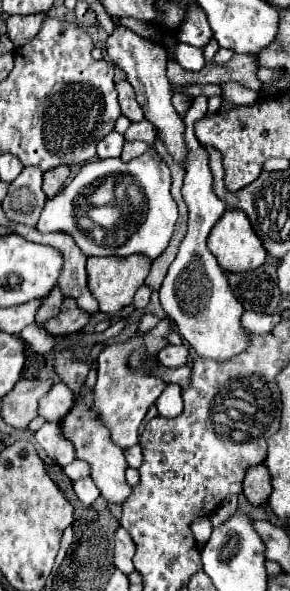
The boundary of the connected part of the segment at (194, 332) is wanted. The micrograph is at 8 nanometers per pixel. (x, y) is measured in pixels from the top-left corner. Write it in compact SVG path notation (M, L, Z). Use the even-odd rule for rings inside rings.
M199 95L193 99L191 109L187 111L189 115L185 117L185 143L187 143L187 175L183 183L183 199L189 207L189 229L185 239L181 241L179 253L175 261L169 267L169 273L159 289L159 299L161 307L165 309L167 317L177 325L177 333L189 345L197 351L199 357L205 359L215 359L215 361L231 361L239 353L247 351L251 345L251 333L241 325L241 315L243 315L243 305L235 299L227 285L227 277L223 269L219 267L217 259L207 247L207 235L215 221L225 213L227 205L213 193L213 175L209 169L209 153L201 143L195 139L193 125L195 121L205 115L207 111L207 97Z

